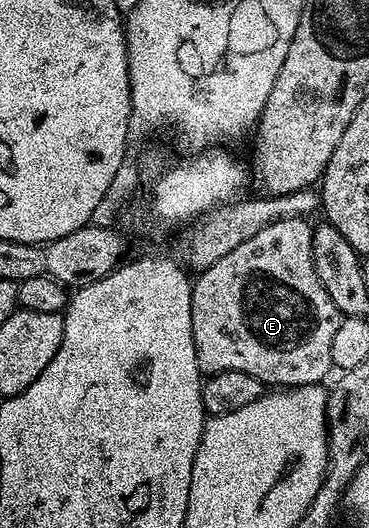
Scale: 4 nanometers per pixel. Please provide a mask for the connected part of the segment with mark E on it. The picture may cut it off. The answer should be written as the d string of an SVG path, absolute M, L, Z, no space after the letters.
M302 217L271 221L193 280L191 326L202 373L243 371L261 380L265 386L287 389L321 384L324 376L331 372L331 342L335 342L343 317L315 274L314 225L309 222Z

